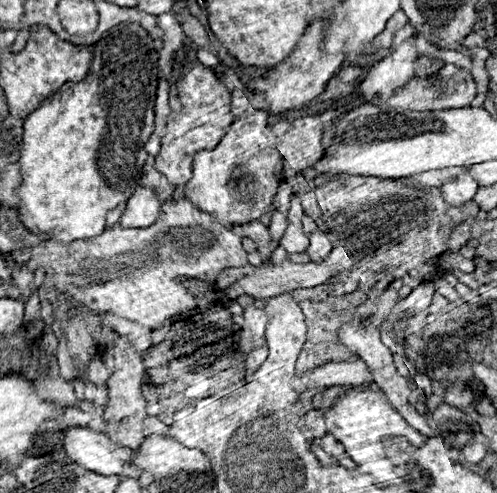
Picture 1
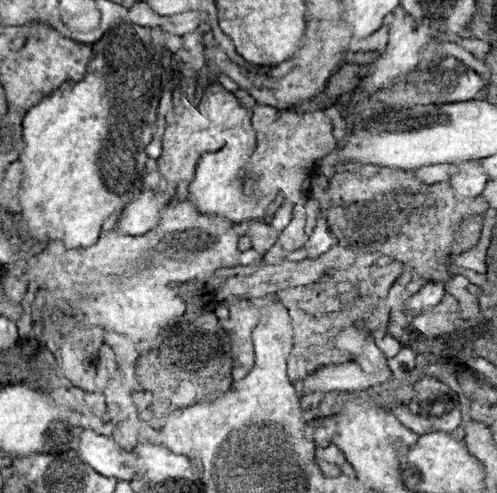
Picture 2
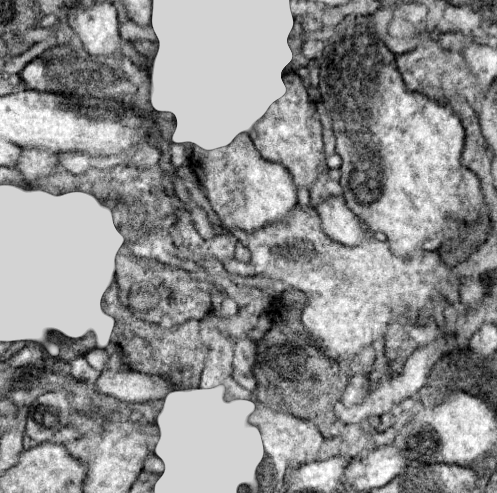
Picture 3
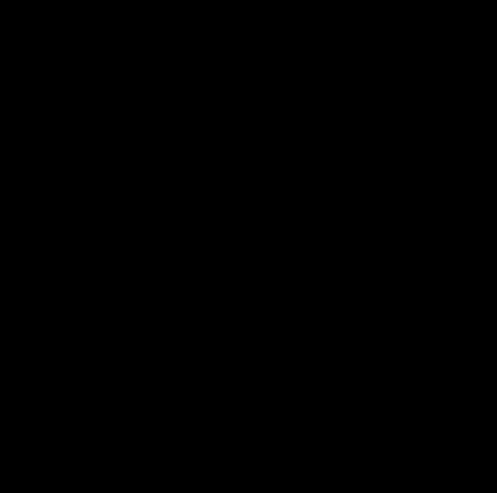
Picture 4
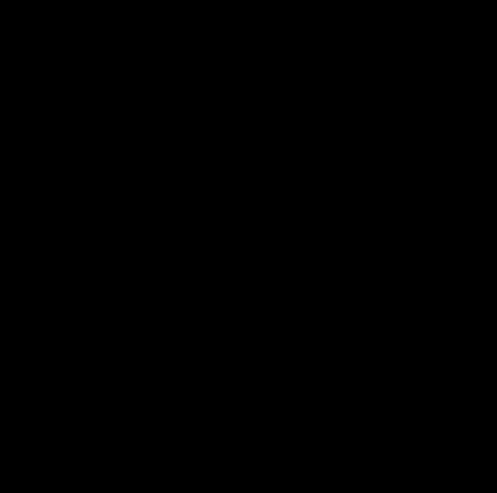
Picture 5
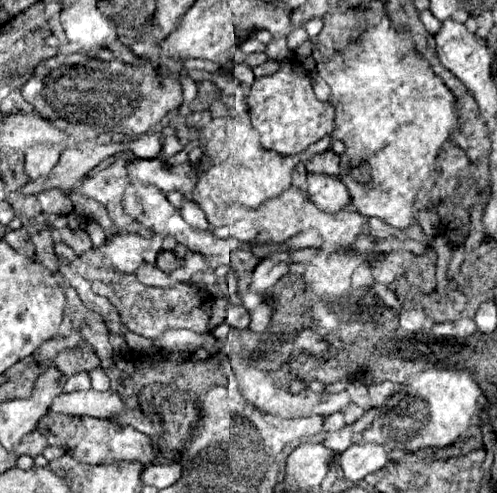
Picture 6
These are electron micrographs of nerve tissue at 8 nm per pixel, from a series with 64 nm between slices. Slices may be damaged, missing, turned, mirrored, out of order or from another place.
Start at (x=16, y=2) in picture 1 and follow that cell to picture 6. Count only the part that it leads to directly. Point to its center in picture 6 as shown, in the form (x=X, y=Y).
(x=442, y=5)

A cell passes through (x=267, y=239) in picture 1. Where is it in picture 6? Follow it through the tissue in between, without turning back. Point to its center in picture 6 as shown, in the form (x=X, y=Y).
(x=192, y=264)

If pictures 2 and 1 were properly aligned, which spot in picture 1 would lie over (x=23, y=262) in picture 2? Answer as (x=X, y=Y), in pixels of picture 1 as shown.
(x=29, y=249)

